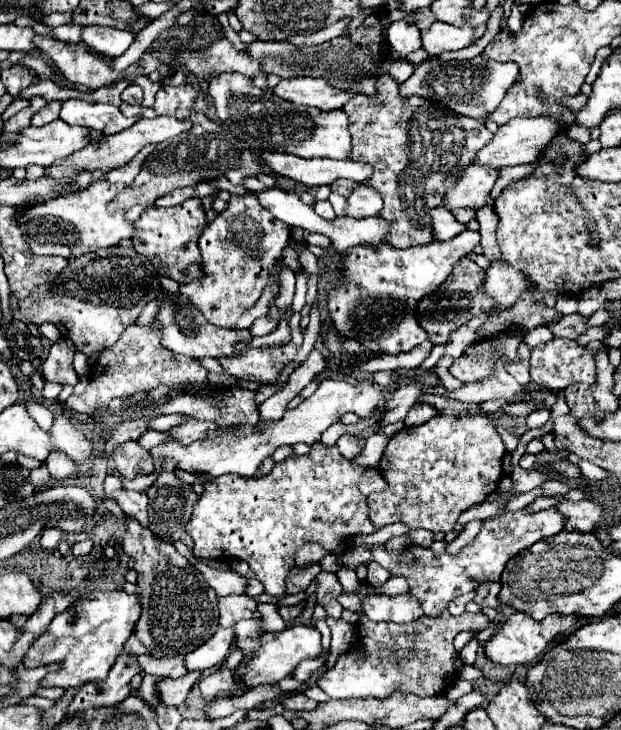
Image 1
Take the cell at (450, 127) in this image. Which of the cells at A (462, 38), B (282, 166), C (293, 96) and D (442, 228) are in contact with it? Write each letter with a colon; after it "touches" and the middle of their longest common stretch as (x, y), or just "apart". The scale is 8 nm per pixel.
A: apart
B: touches (364, 163)
C: touches (348, 100)
D: touches (431, 220)

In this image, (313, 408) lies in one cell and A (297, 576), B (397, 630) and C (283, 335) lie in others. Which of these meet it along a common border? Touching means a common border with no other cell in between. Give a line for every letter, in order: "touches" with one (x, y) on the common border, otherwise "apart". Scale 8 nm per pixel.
A: apart
B: apart
C: apart

